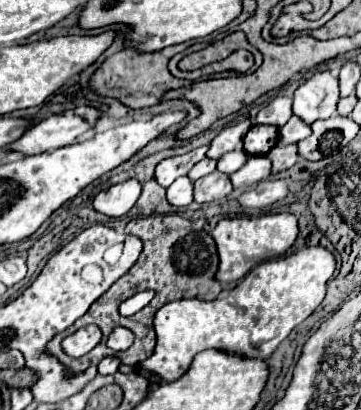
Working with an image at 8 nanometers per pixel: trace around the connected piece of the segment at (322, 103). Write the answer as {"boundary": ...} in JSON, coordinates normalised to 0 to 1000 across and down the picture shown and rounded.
{"boundary":[[[881,176],[814,224],[814,278],[864,302],[931,278],[936,190],[920,176]]]}

